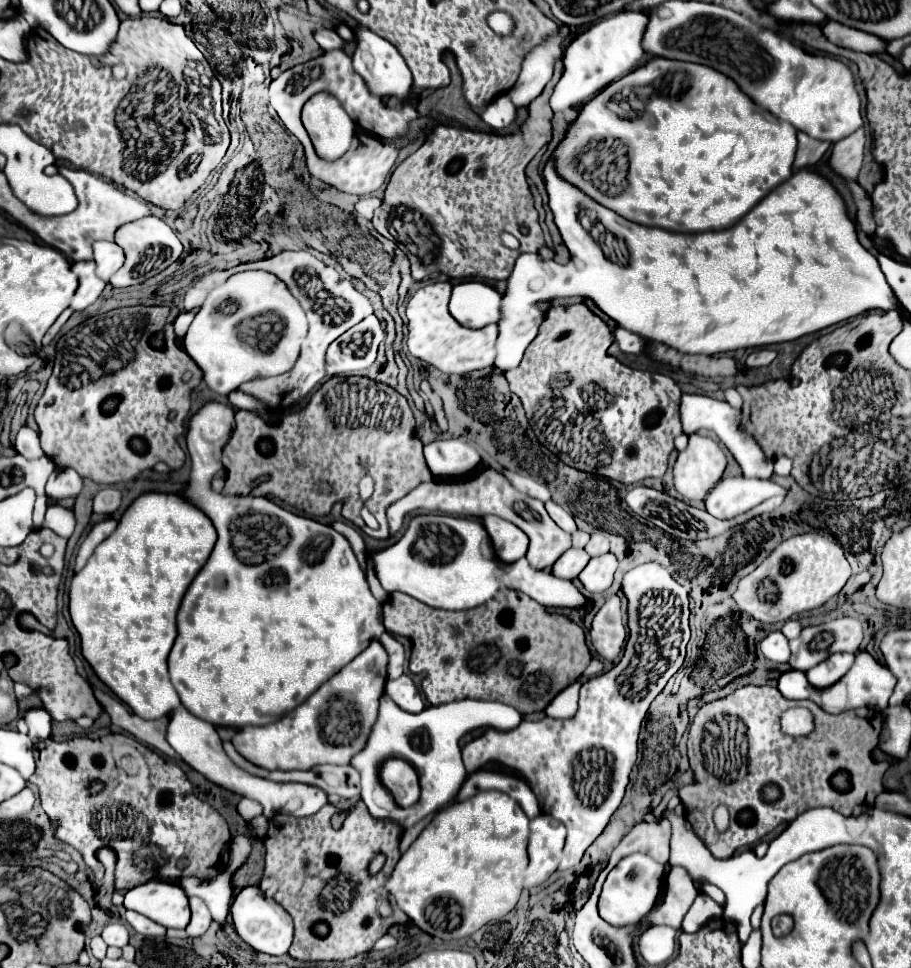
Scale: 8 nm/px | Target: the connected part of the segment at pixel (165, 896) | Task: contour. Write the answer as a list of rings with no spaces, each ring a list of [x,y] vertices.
[[[148,881],[130,889],[124,895],[124,907],[172,929],[186,929],[190,919],[184,889],[168,881]]]

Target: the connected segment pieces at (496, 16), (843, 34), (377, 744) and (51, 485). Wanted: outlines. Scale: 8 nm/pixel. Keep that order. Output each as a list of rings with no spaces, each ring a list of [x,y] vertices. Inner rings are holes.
[[[492,13],[488,17],[488,23],[496,33],[508,33],[512,29],[512,25],[514,25],[512,17],[508,17],[506,13]]]
[[[828,21],[826,25],[822,25],[822,31],[824,31],[824,37],[830,39],[830,43],[834,43],[838,47],[852,49],[852,51],[878,53],[878,51],[886,49],[886,41],[882,41],[882,39],[870,35],[870,33],[840,25],[836,21]]]
[[[382,695],[380,699],[380,713],[378,721],[372,727],[372,735],[364,747],[354,759],[352,765],[362,775],[362,801],[368,809],[372,809],[372,815],[378,819],[392,819],[402,823],[404,827],[412,827],[426,815],[430,815],[434,809],[444,807],[460,789],[466,769],[460,759],[460,745],[458,739],[474,729],[490,727],[496,731],[510,731],[518,727],[522,721],[522,715],[504,703],[496,701],[476,701],[476,699],[462,699],[452,701],[436,707],[426,707],[422,713],[406,713],[388,695]],[[388,757],[404,757],[418,773],[420,779],[420,801],[412,807],[398,807],[388,789],[382,787],[378,775],[378,769],[384,759]]]
[[[56,467],[46,483],[46,495],[54,501],[62,497],[78,497],[82,491],[82,477],[74,469]]]

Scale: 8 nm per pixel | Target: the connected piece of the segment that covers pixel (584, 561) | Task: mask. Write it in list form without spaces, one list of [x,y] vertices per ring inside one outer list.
[[[568,549],[552,567],[552,575],[560,577],[560,579],[576,579],[580,575],[580,571],[588,565],[590,555],[584,549]]]

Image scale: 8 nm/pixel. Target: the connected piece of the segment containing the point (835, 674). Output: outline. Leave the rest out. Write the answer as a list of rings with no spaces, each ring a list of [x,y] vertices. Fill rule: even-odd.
[[[834,653],[820,665],[806,671],[806,677],[808,677],[810,685],[814,685],[816,689],[826,689],[826,687],[834,685],[840,677],[844,677],[848,673],[848,669],[852,667],[852,663],[854,663],[852,653]]]

